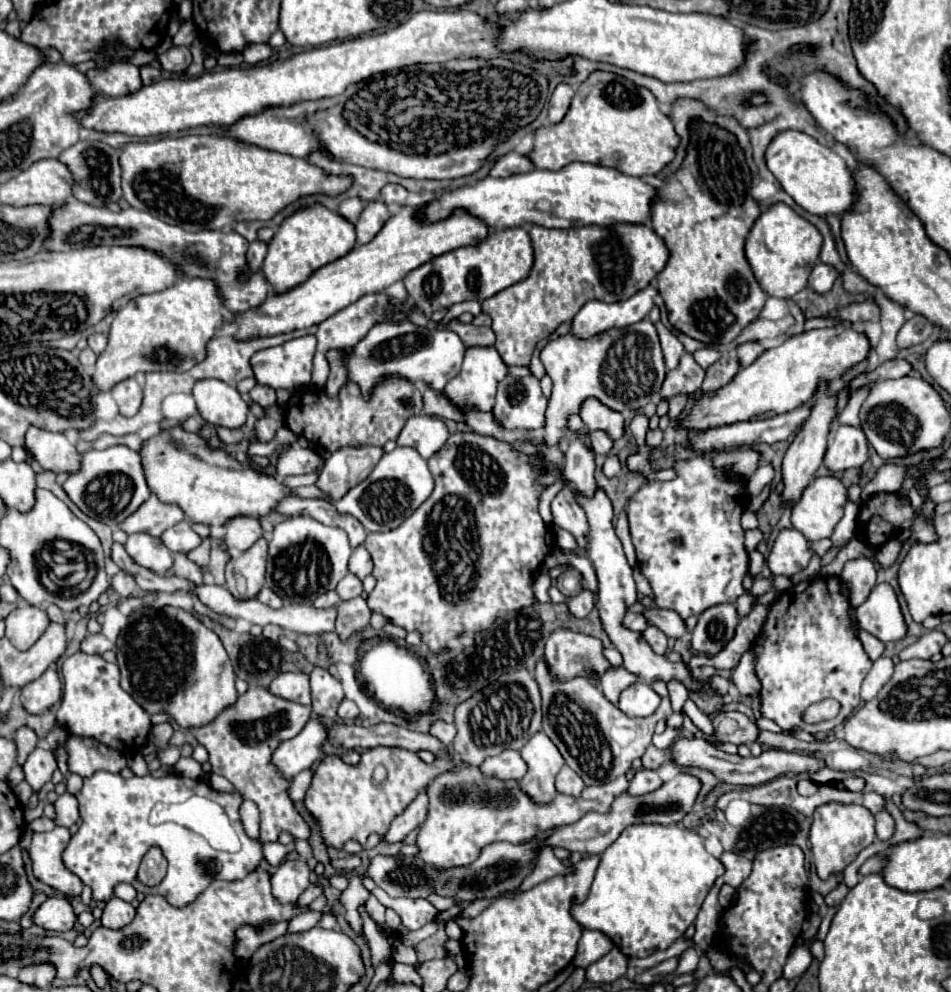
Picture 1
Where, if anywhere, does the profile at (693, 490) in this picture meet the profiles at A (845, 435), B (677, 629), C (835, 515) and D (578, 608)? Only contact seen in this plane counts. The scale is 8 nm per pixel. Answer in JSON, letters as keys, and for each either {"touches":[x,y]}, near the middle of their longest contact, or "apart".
{"A":"apart","B":{"touches":[669,609]},"C":"apart","D":"apart"}

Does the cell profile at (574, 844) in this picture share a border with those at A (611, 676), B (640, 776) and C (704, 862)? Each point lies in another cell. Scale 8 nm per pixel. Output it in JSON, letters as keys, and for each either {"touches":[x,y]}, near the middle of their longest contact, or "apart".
{"A":"apart","B":{"touches":[644,793]},"C":{"touches":[619,835]}}

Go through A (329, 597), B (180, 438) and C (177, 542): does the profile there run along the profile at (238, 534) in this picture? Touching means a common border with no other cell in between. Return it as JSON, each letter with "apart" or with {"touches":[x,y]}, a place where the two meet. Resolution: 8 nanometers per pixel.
{"A":"apart","B":{"touches":[241,515]},"C":"apart"}

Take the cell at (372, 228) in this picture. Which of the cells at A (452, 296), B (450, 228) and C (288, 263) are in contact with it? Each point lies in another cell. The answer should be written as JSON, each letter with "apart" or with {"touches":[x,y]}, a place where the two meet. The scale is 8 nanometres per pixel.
{"A":"apart","B":{"touches":[377,233]},"C":{"touches":[355,234]}}

